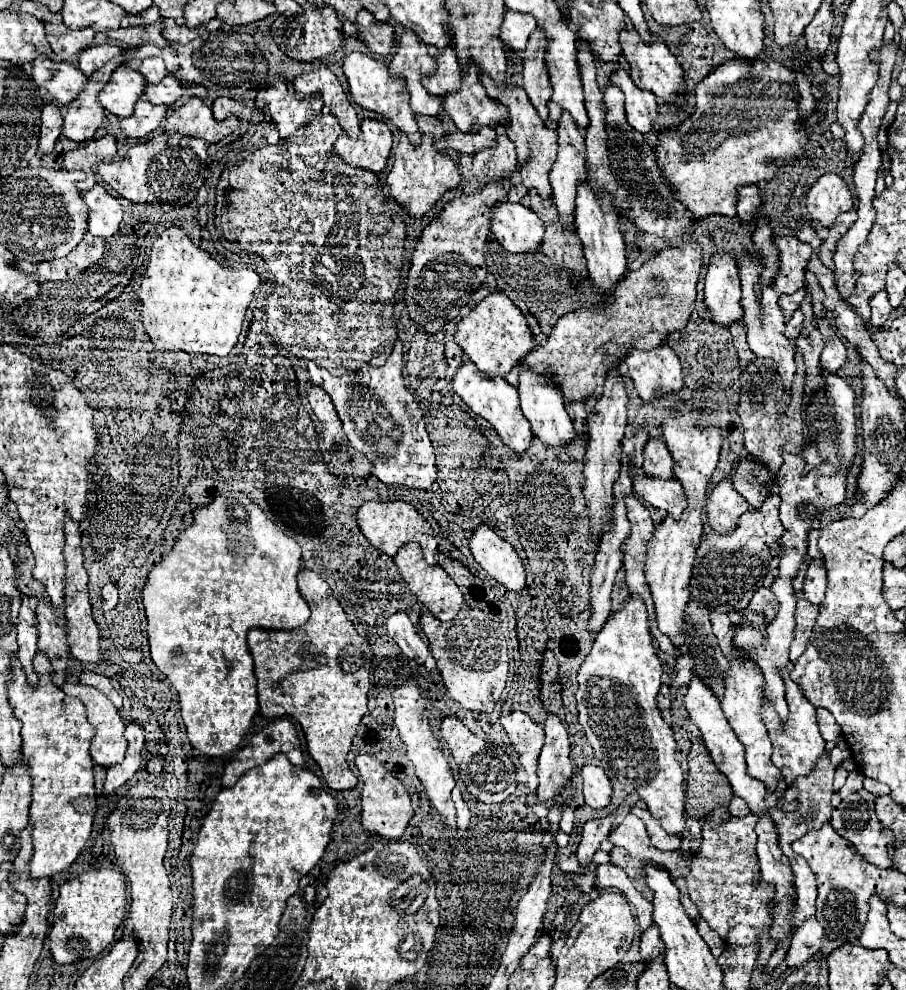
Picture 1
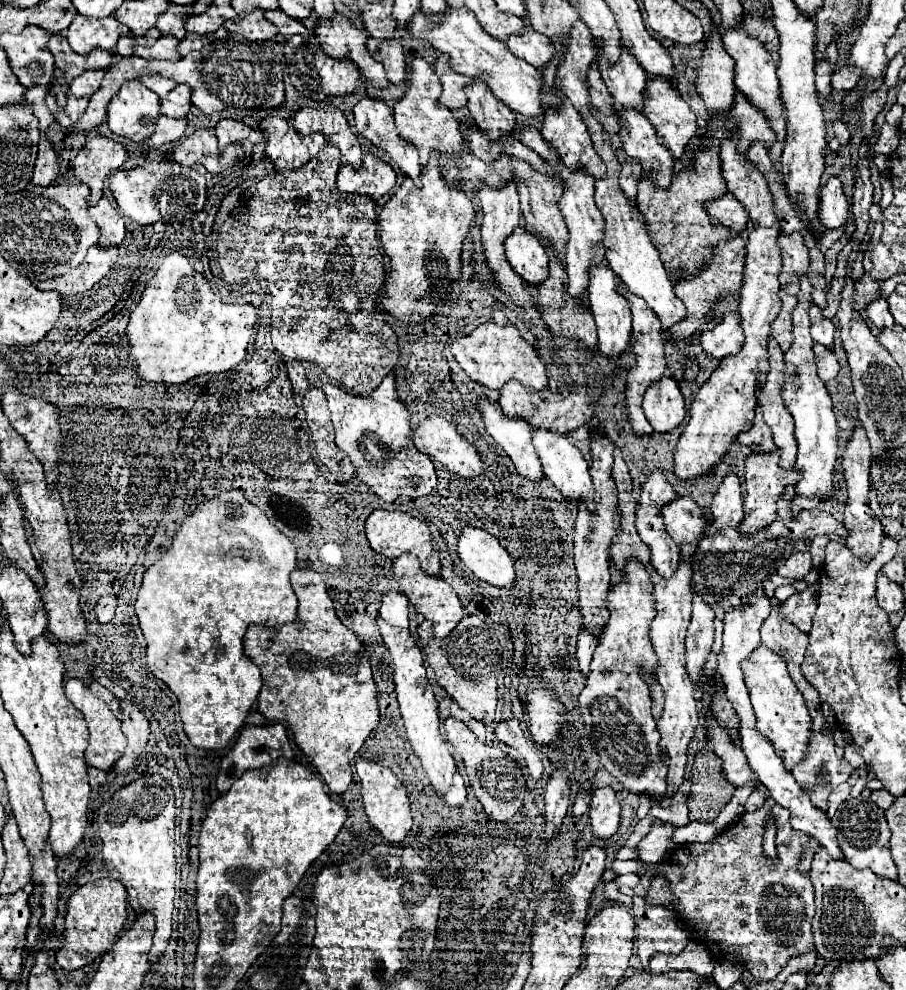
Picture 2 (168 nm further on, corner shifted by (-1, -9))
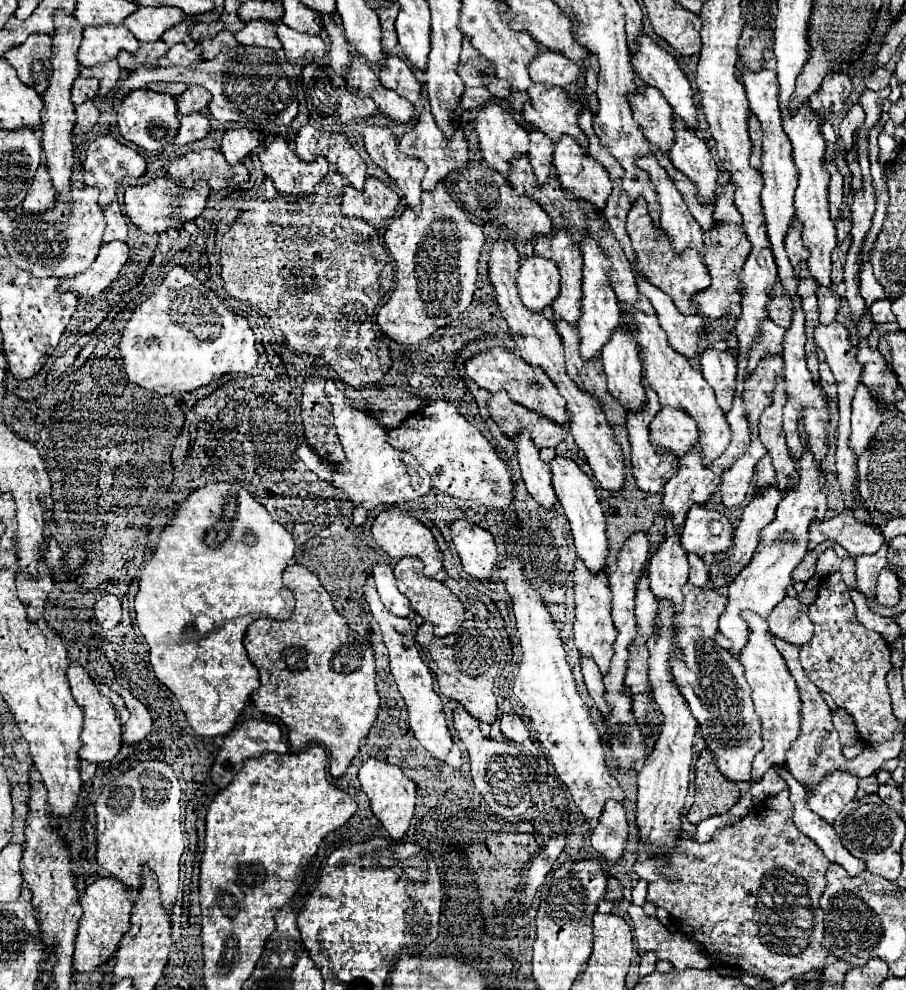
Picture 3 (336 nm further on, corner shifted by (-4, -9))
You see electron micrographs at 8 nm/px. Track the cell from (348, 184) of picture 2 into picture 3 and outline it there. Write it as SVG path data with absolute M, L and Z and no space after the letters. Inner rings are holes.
M366 179L364 189L354 189L350 185L344 187L342 213L346 217L360 217L378 227L384 219L394 217L396 207L400 203L400 195L388 187L382 179Z

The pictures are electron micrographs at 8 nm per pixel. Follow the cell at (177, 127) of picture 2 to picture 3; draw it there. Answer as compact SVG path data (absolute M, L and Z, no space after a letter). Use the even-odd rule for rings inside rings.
M192 113L180 119L180 127L176 131L176 145L186 145L196 139L206 137L210 131L210 119L202 113Z

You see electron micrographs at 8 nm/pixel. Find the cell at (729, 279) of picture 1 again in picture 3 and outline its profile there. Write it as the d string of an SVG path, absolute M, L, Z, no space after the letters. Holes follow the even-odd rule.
M706 349L700 355L702 375L716 391L716 399L720 409L726 413L732 407L732 397L736 389L736 357L732 349Z

